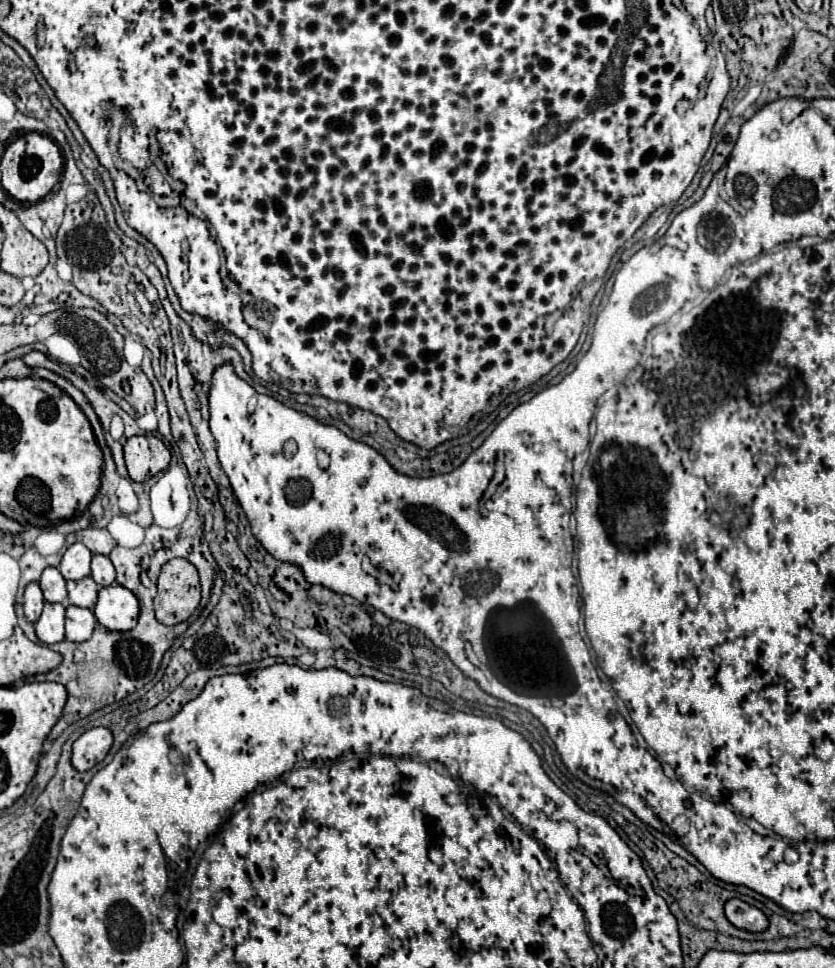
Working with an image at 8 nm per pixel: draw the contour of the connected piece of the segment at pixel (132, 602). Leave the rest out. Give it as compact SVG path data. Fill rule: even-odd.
M120 584L102 588L98 594L98 602L94 606L96 620L104 628L116 630L116 632L126 632L132 626L136 626L138 612L140 612L140 606L136 596Z

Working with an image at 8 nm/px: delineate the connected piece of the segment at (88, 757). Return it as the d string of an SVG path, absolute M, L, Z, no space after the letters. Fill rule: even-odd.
M108 728L86 730L72 748L72 766L78 772L90 770L94 764L102 762L112 746L112 734Z

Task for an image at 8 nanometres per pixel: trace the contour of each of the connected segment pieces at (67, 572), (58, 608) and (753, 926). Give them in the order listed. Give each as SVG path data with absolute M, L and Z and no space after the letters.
M76 542L68 546L68 550L64 552L58 570L66 580L86 578L90 574L90 558L92 558L92 552L82 542Z
M44 604L40 620L34 624L36 636L44 644L56 644L64 640L64 606L62 604Z
M732 898L726 902L726 918L736 928L742 928L748 932L762 932L768 928L768 918L758 908L750 906L738 898Z

